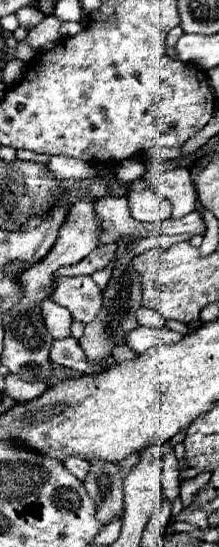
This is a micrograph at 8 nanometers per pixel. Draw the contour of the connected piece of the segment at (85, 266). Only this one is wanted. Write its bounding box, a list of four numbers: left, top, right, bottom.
[54,243,116,281]

